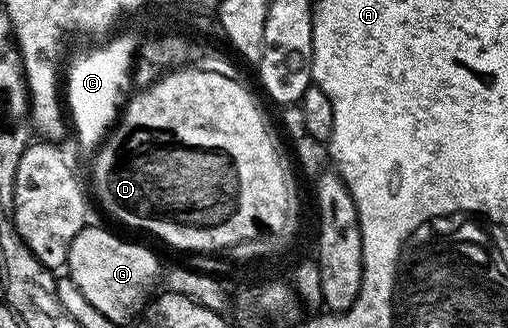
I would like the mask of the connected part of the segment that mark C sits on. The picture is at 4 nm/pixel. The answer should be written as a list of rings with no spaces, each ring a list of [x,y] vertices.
[[[122,33],[119,37],[111,36],[102,47],[96,47],[92,51],[82,51],[76,54],[67,62],[64,75],[64,93],[68,95],[66,105],[72,122],[72,127],[76,129],[78,139],[78,149],[86,161],[91,160],[95,153],[101,148],[106,134],[117,124],[122,108],[128,99],[126,87],[130,72],[133,70],[137,48],[140,44],[140,37],[134,33]]]

